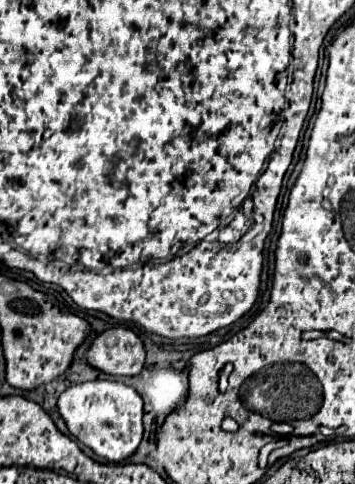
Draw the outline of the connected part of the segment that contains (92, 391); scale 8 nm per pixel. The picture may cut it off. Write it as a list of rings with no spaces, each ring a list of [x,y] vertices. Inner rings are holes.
[[[97,379],[71,385],[59,397],[59,413],[79,441],[111,463],[121,463],[131,457],[143,437],[143,399],[133,387],[119,381]]]

